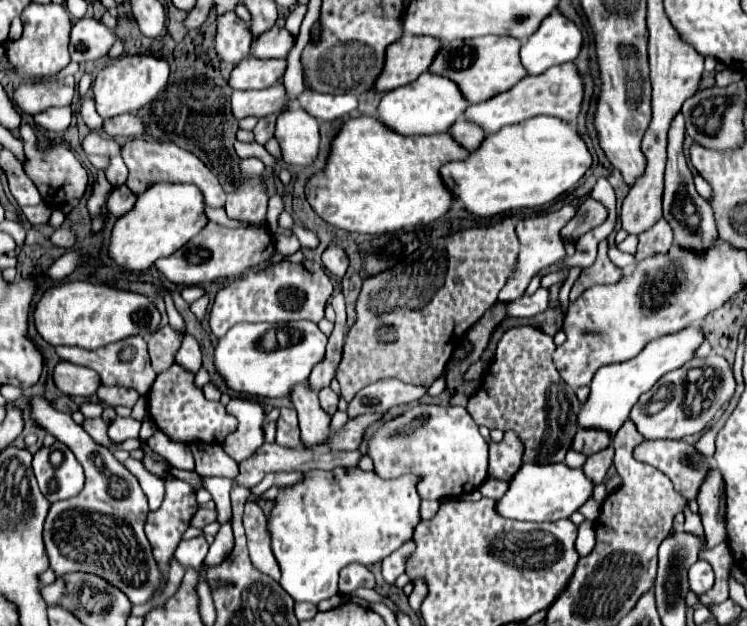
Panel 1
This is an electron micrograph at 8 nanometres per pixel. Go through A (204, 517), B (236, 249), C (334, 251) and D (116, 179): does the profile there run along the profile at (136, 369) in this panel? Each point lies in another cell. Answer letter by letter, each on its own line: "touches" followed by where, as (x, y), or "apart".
A: apart
B: apart
C: apart
D: apart

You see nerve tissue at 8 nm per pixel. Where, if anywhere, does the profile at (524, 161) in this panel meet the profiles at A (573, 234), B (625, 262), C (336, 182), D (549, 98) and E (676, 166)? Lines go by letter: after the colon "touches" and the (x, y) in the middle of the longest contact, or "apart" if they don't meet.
A: apart
B: apart
C: touches (443, 178)
D: touches (529, 118)
E: apart

